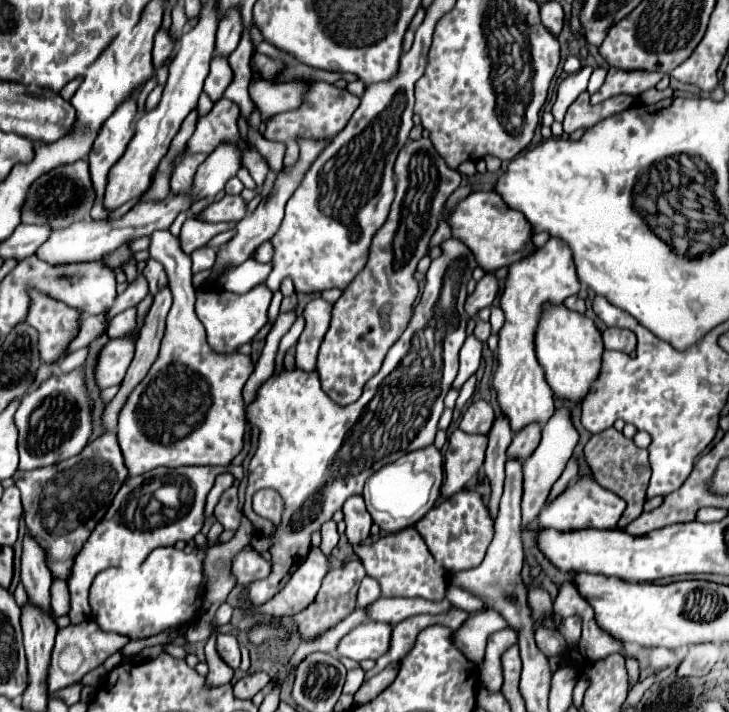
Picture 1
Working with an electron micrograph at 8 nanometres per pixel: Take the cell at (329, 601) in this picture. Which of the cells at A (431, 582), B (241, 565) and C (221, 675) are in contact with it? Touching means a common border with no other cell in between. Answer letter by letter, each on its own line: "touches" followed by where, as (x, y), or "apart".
A: touches (363, 566)
B: apart
C: apart

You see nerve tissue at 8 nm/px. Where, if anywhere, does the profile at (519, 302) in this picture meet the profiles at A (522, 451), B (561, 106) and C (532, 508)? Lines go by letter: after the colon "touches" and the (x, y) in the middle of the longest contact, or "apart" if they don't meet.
A: touches (529, 425)
B: apart
C: touches (549, 419)

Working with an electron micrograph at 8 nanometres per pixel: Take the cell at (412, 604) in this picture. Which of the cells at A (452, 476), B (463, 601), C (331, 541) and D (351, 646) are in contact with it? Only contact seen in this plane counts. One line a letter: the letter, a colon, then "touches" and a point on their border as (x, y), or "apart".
A: apart
B: touches (449, 600)
C: apart
D: touches (382, 621)

